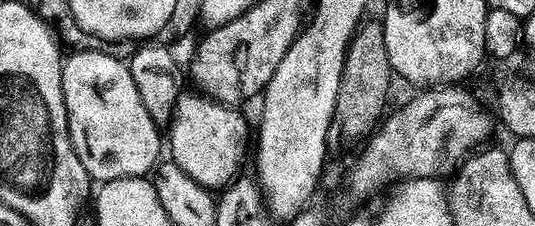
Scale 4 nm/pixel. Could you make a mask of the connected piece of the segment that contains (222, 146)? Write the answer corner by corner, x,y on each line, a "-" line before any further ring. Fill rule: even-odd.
185,90
177,96
172,121
166,131
166,147
172,150
171,162
177,163
191,179
209,189
220,189
237,176
236,169
244,159
244,145
250,129
243,114
235,106
225,105
204,93
197,94

